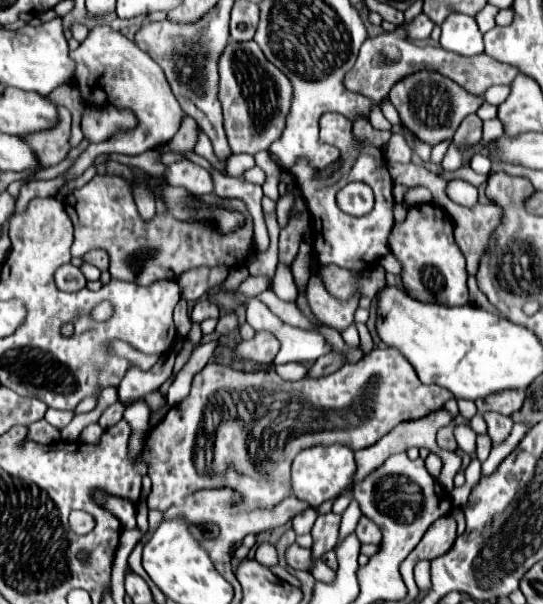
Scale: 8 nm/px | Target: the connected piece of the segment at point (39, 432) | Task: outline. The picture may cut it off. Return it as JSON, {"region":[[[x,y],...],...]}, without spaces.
{"region":[[[45,419],[31,423],[27,429],[27,438],[38,443],[53,443],[54,441],[61,440],[60,430],[57,431]]]}

